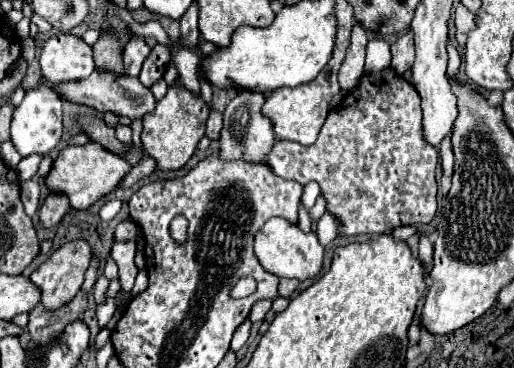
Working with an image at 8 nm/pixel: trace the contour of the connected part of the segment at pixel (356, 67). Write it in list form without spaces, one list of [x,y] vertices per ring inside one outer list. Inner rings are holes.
[[[360,25],[352,27],[350,35],[350,47],[346,51],[346,57],[338,69],[338,81],[344,91],[352,91],[358,87],[360,77],[364,75],[364,57],[366,57],[366,31]]]

